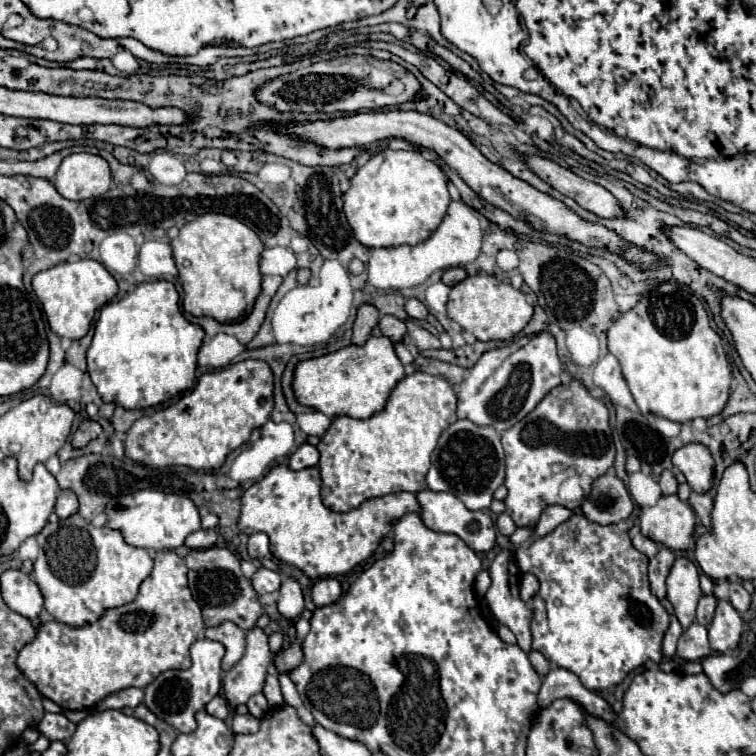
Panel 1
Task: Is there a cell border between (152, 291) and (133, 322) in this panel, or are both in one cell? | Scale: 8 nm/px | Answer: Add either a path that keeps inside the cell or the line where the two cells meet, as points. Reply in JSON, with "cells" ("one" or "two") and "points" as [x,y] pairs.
{"cells":"one","points":[[148,316]]}

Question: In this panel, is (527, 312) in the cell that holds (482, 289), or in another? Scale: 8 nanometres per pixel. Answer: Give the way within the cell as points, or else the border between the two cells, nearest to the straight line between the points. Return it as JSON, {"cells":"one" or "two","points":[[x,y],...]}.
{"cells":"one","points":[[502,309]]}

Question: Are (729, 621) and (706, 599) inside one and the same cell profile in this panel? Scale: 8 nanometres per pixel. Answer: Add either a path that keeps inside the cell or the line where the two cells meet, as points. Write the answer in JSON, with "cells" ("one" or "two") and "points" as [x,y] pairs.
{"cells":"two","points":[[708,627],[711,625],[711,622],[713,621],[717,609],[718,600]]}

